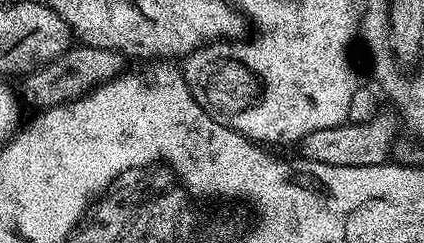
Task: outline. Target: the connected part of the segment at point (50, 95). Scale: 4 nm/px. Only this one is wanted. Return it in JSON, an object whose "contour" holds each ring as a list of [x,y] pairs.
{"contour":[[[72,46],[56,60],[27,73],[19,81],[21,84],[18,96],[25,105],[28,103],[32,110],[43,110],[59,104],[68,104],[71,100],[82,98],[99,84],[105,84],[107,80],[112,80],[113,77],[120,75],[125,64],[125,57],[118,52],[102,50],[101,48]]]}

